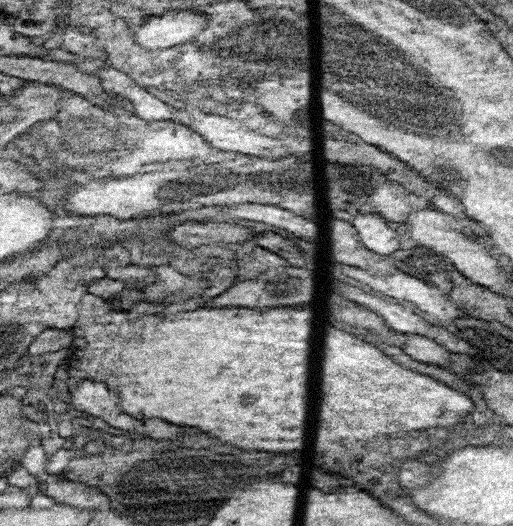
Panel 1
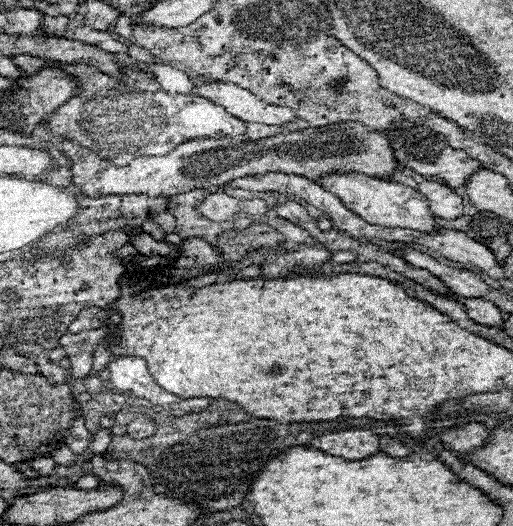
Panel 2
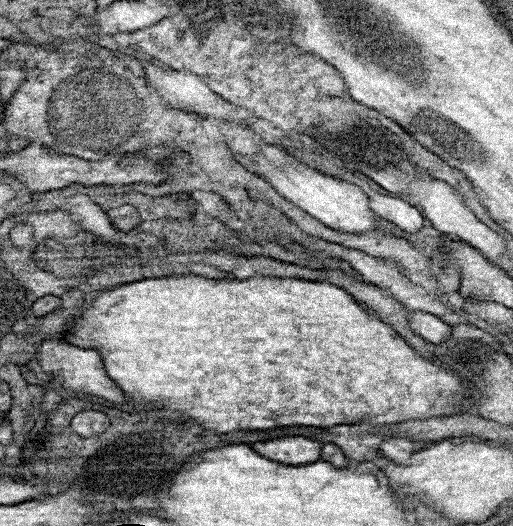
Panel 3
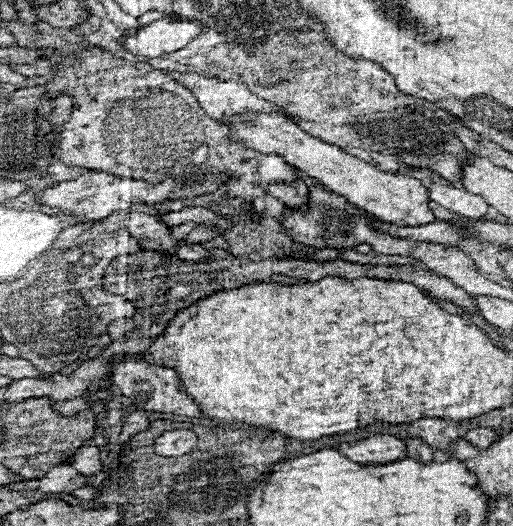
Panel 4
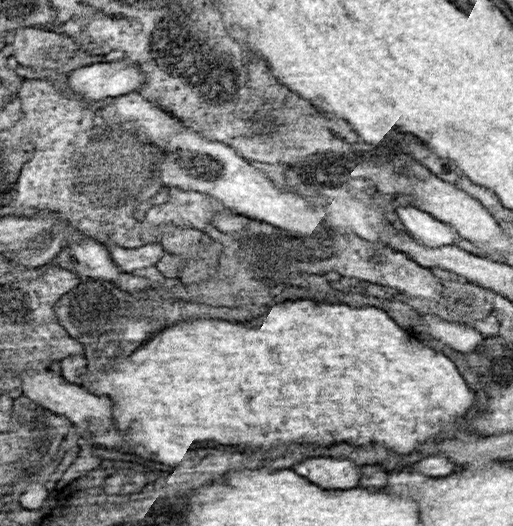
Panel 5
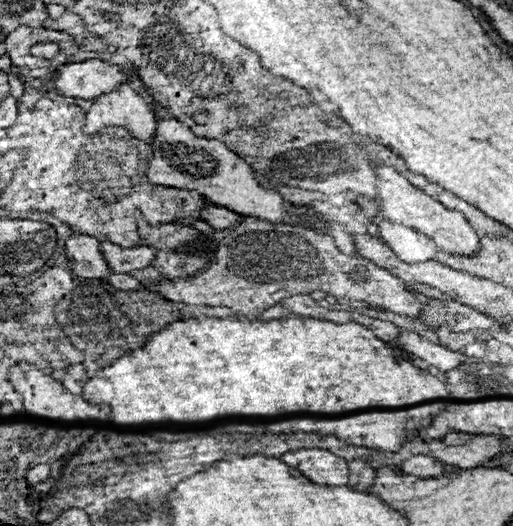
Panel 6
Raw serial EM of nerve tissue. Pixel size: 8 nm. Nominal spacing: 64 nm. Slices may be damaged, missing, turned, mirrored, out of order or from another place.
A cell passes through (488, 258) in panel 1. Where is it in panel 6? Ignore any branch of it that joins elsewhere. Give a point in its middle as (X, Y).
(402, 203)

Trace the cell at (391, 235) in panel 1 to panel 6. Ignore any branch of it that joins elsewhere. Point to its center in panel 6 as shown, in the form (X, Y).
(413, 247)

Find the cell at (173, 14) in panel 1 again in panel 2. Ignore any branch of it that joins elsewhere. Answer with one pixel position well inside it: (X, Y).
(176, 11)

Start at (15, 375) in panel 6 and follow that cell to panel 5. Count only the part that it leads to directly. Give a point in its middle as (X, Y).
(93, 415)

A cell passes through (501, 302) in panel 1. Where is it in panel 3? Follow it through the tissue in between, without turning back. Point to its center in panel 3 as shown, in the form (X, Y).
(483, 281)

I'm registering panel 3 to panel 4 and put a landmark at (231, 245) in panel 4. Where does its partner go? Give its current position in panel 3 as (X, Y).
(164, 233)

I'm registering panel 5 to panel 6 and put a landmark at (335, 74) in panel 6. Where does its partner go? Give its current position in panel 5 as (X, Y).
(342, 86)

